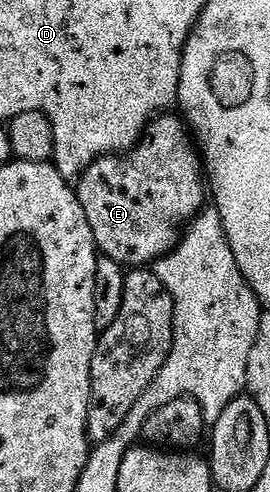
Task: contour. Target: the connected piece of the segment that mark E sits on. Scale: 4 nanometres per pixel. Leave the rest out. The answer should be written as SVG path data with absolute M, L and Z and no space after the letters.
M171 115L154 118L135 148L97 158L77 178L79 202L93 231L96 250L124 267L147 267L167 256L179 244L184 226L203 212L203 200L209 197L203 159L186 120L179 115L167 116Z

